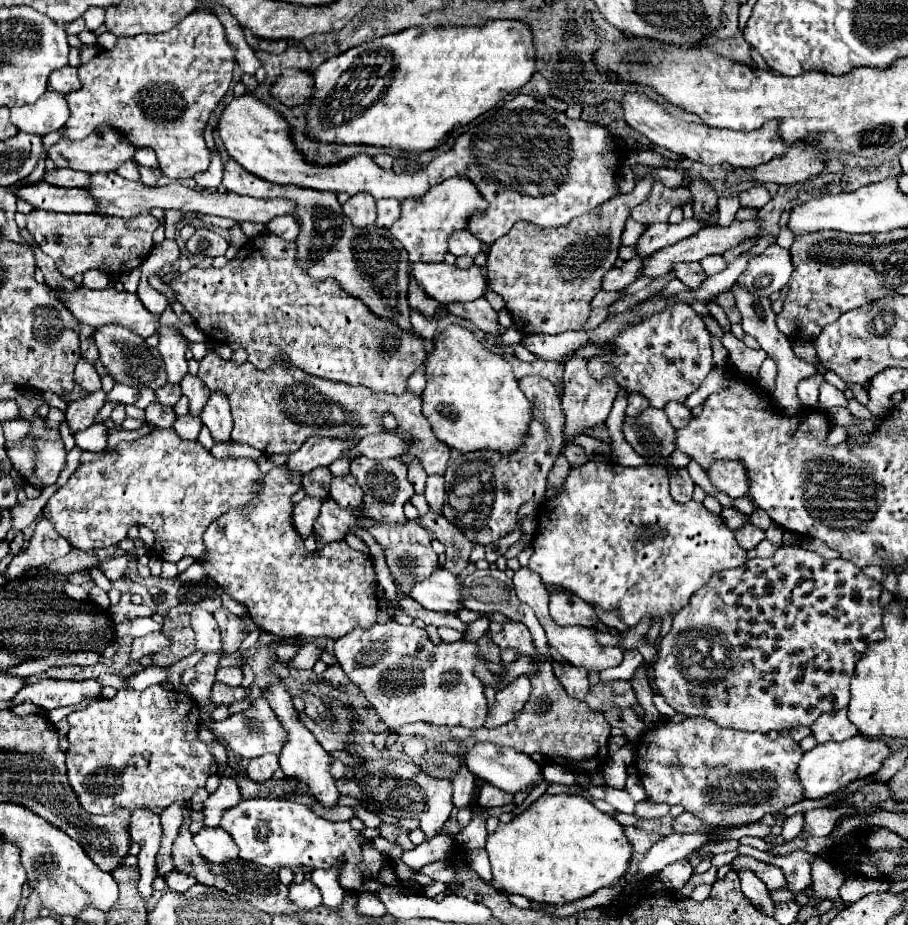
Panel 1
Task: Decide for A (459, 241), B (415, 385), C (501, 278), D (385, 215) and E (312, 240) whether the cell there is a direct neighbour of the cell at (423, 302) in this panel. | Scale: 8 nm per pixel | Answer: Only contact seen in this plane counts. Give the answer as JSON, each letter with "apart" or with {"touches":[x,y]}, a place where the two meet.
{"A":"apart","B":"apart","C":"apart","D":"apart","E":{"touches":[407,293]}}

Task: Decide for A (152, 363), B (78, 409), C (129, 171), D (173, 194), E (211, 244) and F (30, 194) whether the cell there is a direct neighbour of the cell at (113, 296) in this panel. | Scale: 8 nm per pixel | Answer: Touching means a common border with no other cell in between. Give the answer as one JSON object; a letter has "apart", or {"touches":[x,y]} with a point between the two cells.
{"A":{"touches":[125,327]},"B":"apart","C":"apart","D":"apart","E":"apart","F":"apart"}

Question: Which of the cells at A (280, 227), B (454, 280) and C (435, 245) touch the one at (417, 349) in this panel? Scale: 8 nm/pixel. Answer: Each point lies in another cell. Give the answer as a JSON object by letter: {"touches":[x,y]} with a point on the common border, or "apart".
{"A":{"touches":[279,236]},"B":"apart","C":"apart"}

